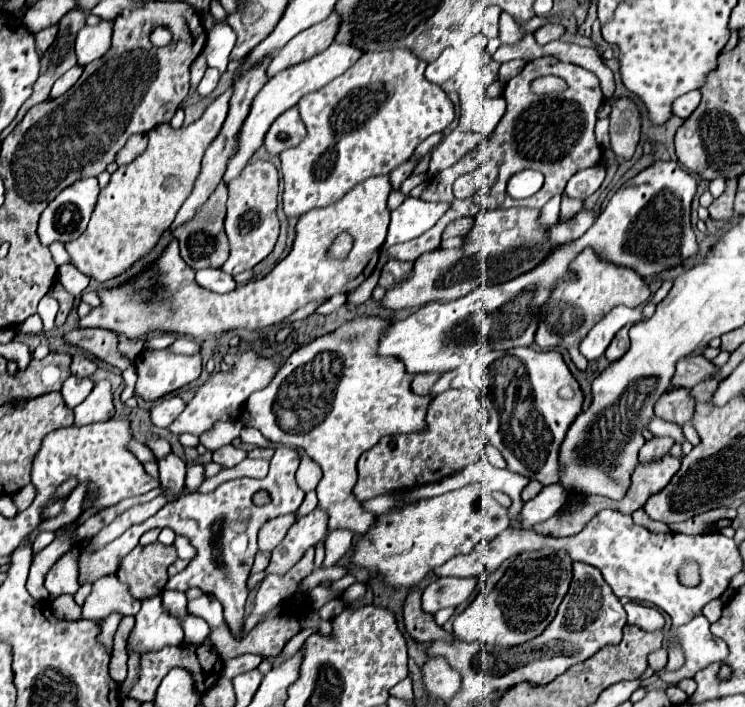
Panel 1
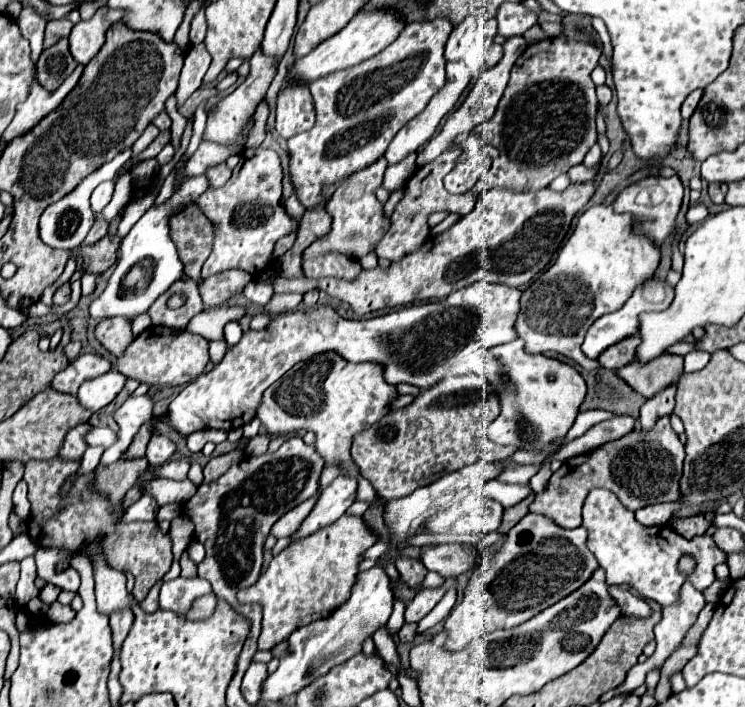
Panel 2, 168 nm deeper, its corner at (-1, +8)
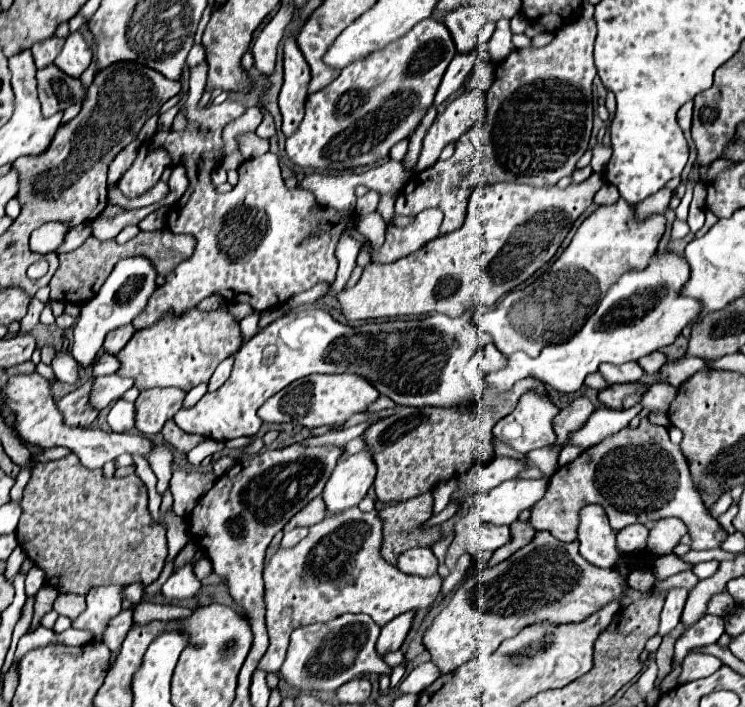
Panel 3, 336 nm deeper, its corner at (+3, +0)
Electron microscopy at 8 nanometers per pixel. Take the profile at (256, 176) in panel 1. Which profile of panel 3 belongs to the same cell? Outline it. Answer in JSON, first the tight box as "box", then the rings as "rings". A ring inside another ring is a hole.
{"box":[119,62,443,330],"rings":[[[207,62],[191,68],[189,96],[181,104],[181,110],[187,116],[187,128],[183,132],[155,132],[153,138],[141,144],[135,162],[119,182],[121,192],[135,198],[155,186],[165,168],[183,166],[187,170],[189,188],[181,196],[179,206],[175,204],[167,212],[167,228],[173,234],[191,234],[197,240],[193,254],[165,276],[165,284],[151,294],[141,316],[133,318],[131,324],[137,330],[155,324],[167,310],[181,314],[213,294],[219,294],[229,304],[247,302],[255,312],[263,312],[285,304],[291,296],[313,288],[317,282],[331,284],[339,266],[335,246],[343,232],[351,232],[361,244],[361,250],[369,248],[371,262],[379,264],[395,262],[437,238],[443,212],[439,208],[429,208],[419,212],[405,228],[387,226],[385,242],[379,250],[369,246],[367,238],[357,230],[357,215],[349,217],[321,206],[309,190],[285,188],[279,160],[271,152],[243,162],[239,166],[239,184],[231,192],[219,194],[211,184],[211,174],[219,166],[223,154],[223,146],[219,146],[219,142],[223,128],[229,124],[229,116],[223,118],[223,114],[237,114],[239,118],[247,108],[235,100],[227,100],[219,106],[199,106],[199,98],[207,84],[207,70]]]}

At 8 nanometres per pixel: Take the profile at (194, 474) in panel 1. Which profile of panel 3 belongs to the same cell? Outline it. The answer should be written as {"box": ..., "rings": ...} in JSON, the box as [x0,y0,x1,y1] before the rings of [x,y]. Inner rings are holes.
{"box":[171,470,217,516],"rings":[[[175,470],[171,478],[171,490],[175,492],[175,514],[189,516],[197,504],[197,500],[213,488],[217,476],[213,472],[185,472]]]}

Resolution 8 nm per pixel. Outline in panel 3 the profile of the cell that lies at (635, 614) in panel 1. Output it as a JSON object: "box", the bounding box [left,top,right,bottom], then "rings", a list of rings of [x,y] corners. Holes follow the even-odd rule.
{"box":[423,532,627,674],"rings":[[[537,532],[533,542],[511,558],[495,568],[485,568],[461,584],[423,634],[423,646],[431,652],[433,664],[443,674],[449,674],[471,660],[481,642],[493,652],[505,638],[519,634],[531,624],[583,622],[609,600],[621,600],[627,592],[621,576],[615,570],[589,564],[577,548],[577,540],[561,544],[549,532]]]}

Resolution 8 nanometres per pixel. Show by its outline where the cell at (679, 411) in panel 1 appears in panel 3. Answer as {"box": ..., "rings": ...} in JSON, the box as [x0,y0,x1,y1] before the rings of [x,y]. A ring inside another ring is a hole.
{"box":[531,418,727,550],"rings":[[[645,418],[637,428],[627,426],[605,438],[601,444],[583,450],[583,454],[571,464],[561,466],[549,478],[549,486],[541,502],[533,506],[531,524],[535,530],[547,530],[561,542],[573,542],[577,538],[579,512],[587,504],[601,504],[615,532],[629,524],[647,526],[661,518],[677,516],[689,528],[693,550],[715,548],[727,536],[727,532],[701,504],[701,496],[697,496],[697,488],[691,480],[681,448],[669,440],[667,428],[655,428]]]}

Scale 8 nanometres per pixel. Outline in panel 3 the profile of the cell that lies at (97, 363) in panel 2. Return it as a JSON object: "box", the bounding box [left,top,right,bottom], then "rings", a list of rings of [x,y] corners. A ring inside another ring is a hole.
{"box":[93,354,119,376],"rings":[[[103,354],[99,356],[97,364],[93,366],[93,376],[105,376],[105,374],[113,374],[119,370],[119,360],[115,354]]]}

